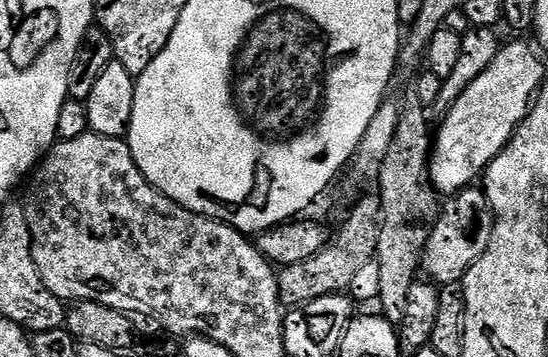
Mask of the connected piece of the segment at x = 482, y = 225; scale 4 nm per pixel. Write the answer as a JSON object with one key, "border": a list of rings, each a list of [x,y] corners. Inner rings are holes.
{"border":[[[481,188],[461,189],[447,201],[450,202],[441,206],[438,221],[434,224],[432,235],[428,237],[422,256],[421,272],[439,287],[461,282],[472,263],[476,263],[476,259],[488,251],[488,243],[492,243],[494,231],[494,211]]]}

